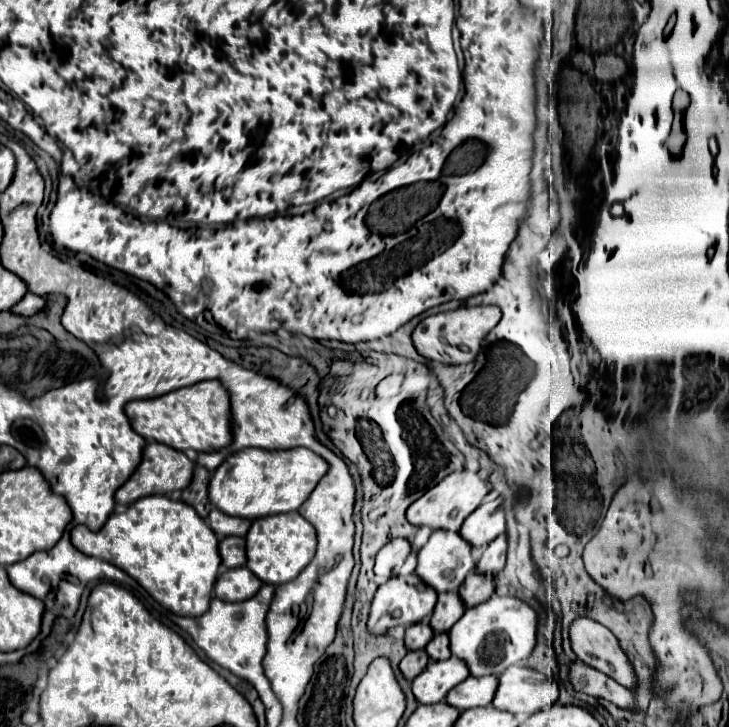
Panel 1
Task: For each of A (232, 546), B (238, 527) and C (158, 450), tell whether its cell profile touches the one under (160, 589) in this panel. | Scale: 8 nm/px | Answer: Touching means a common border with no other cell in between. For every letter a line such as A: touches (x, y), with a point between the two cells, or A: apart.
A: touches (219, 551)
B: touches (212, 529)
C: touches (148, 496)

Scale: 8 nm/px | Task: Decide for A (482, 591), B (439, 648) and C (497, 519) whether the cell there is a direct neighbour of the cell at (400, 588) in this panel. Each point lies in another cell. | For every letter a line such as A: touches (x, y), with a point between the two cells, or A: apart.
A: apart
B: apart
C: apart

